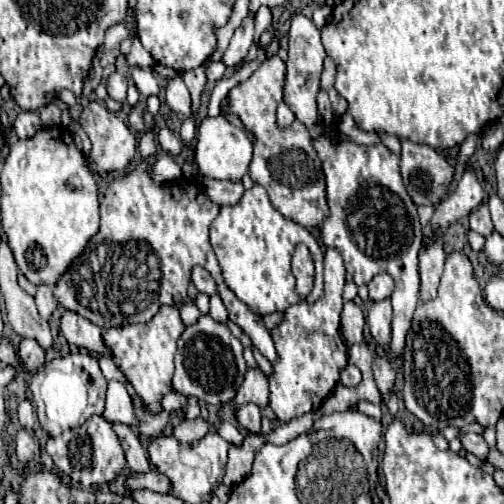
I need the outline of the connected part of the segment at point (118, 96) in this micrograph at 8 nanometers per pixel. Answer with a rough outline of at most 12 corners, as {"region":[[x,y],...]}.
{"region":[[120,72],[106,80],[108,96],[126,102],[128,78]]}

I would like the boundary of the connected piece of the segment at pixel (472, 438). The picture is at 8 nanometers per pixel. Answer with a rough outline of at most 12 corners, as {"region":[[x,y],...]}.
{"region":[[466,432],[460,442],[480,460],[488,456],[488,444],[480,434]]}

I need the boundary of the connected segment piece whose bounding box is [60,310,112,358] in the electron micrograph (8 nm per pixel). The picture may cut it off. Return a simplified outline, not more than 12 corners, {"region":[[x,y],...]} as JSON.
{"region":[[62,310],[66,340],[96,356],[106,356],[102,328]]}

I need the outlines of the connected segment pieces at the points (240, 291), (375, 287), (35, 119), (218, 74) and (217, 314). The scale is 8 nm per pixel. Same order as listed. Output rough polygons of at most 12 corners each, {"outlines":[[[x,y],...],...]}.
{"outlines":[[[262,186],[222,206],[210,244],[228,288],[258,316],[302,302],[290,258],[324,254]],[[376,274],[368,284],[370,300],[390,298],[394,280],[388,274]],[[20,112],[14,120],[18,138],[42,128],[38,112]],[[221,61],[206,65],[206,77],[216,82],[223,77],[226,66]],[[220,296],[210,298],[210,316],[228,322],[228,310]]]}

